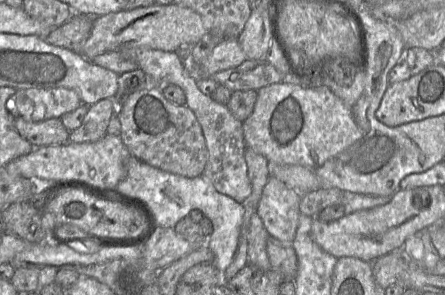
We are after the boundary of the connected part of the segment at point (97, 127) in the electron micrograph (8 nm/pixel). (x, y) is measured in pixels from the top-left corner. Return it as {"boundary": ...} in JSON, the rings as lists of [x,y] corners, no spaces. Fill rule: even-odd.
{"boundary":[[[105,98],[90,105],[80,127],[69,134],[69,142],[96,142],[107,134],[111,117],[116,113],[117,104],[114,99]]]}

